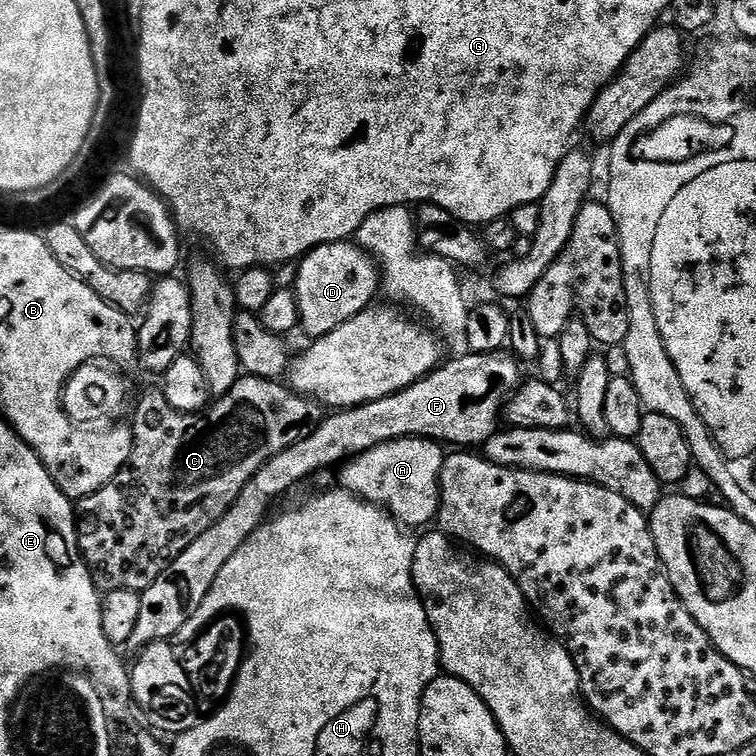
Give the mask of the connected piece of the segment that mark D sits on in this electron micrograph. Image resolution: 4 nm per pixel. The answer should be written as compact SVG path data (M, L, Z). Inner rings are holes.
M339 240L333 244L323 244L314 250L310 250L299 261L300 269L296 272L296 284L294 291L298 302L298 314L300 315L300 328L308 335L308 338L325 336L330 330L338 330L342 322L350 322L359 312L373 303L372 300L382 288L382 273L371 252L360 247L359 243Z

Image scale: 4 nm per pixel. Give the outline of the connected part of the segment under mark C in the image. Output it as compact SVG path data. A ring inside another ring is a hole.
M247 374L241 375L240 380L234 382L234 386L230 386L230 390L226 394L215 397L208 407L200 412L174 410L174 406L170 406L170 402L166 402L166 394L163 390L146 393L137 402L136 413L133 414L132 421L130 421L132 453L124 464L124 471L119 472L109 484L102 486L102 490L81 499L75 505L76 515L79 517L80 553L84 555L84 561L88 563L88 569L94 578L96 587L100 589L101 593L114 590L134 590L141 593L148 589L150 582L154 582L154 578L158 578L158 574L162 574L162 570L166 570L166 566L170 566L170 562L174 562L174 558L178 558L178 554L182 554L182 550L186 550L186 546L190 546L190 542L194 542L194 538L206 534L206 530L210 530L210 526L214 526L214 522L218 522L218 518L227 514L228 509L236 503L238 494L242 494L244 487L251 482L254 474L258 474L258 470L267 460L282 454L282 450L286 450L302 437L310 435L312 429L322 423L325 415L324 405L319 404L317 400L309 400L307 396L299 396L288 387L287 383L281 382L279 379L267 380L261 376Z

